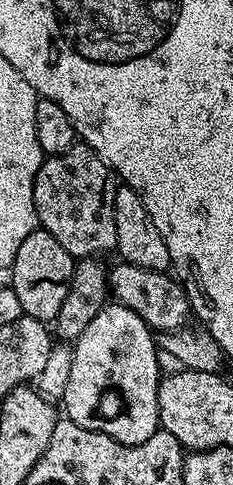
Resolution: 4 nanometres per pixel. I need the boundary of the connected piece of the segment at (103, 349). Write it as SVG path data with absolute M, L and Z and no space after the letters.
M115 301L105 303L74 341L63 414L74 425L106 433L127 447L146 441L160 427L158 385L162 370L156 353L153 330L134 309Z

